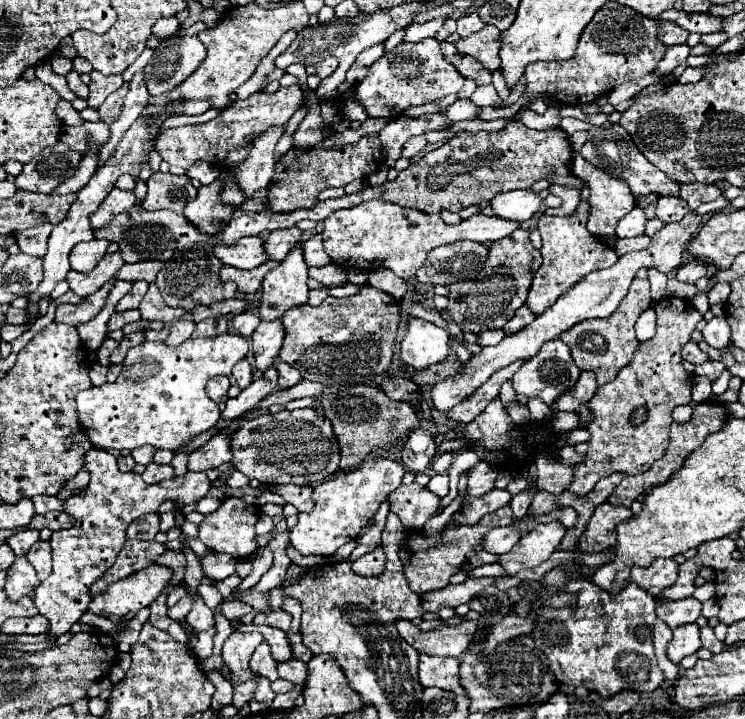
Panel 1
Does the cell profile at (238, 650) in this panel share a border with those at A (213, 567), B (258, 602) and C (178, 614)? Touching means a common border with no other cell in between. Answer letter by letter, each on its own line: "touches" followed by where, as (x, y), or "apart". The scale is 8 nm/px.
A: apart
B: apart
C: apart

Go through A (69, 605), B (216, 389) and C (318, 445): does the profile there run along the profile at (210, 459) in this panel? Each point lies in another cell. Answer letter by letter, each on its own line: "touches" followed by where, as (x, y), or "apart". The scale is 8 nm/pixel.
A: touches (196, 472)
B: apart
C: touches (229, 443)

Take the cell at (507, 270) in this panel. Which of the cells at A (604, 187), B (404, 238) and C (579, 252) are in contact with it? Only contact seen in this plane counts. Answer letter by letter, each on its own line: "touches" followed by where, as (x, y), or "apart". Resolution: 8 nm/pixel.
A: apart
B: touches (508, 236)
C: touches (533, 275)

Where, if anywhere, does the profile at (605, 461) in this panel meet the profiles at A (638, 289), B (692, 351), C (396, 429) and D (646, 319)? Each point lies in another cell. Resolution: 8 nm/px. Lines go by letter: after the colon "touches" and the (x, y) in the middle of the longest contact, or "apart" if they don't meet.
A: touches (621, 369)
B: touches (682, 348)
C: apart
D: touches (655, 326)

